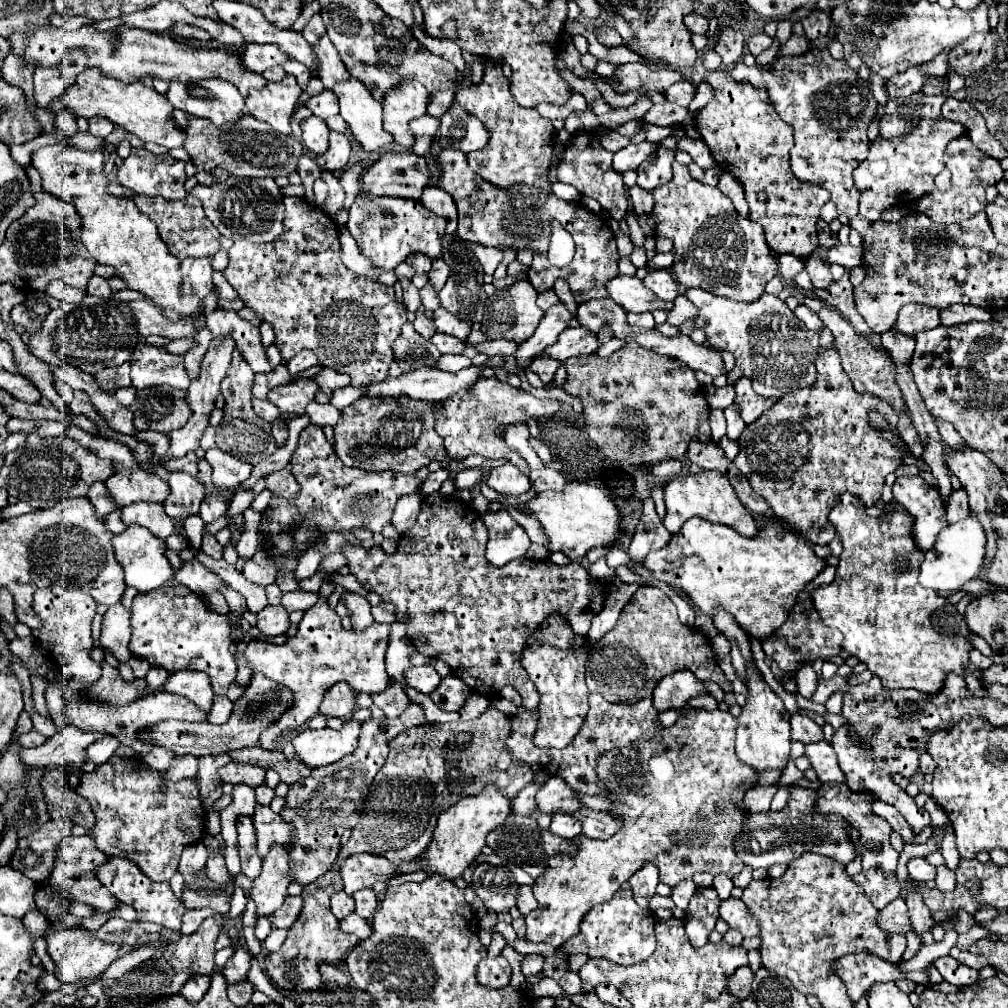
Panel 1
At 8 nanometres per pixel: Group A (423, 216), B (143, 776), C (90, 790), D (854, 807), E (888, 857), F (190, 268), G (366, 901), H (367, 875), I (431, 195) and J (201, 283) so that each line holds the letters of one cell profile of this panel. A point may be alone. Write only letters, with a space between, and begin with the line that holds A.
A
B C
D E
F J
G
H
I

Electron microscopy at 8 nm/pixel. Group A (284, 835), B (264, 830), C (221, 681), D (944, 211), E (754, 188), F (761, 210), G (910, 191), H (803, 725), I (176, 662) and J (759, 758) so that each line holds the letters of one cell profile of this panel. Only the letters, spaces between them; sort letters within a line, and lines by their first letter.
A B
C I
D
E F
G
H
J

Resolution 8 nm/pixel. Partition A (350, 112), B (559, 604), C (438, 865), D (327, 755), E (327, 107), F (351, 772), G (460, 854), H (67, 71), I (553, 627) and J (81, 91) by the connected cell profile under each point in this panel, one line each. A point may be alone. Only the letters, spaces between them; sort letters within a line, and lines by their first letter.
A
B
C G
D
E
F
H
I
J

